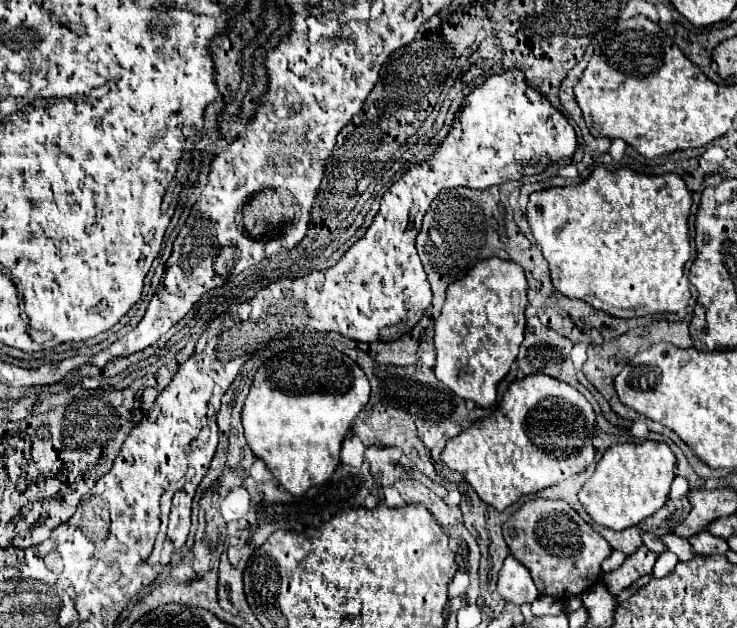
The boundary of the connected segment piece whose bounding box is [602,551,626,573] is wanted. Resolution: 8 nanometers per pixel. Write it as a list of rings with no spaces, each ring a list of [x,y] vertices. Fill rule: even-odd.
[[[612,551],[612,555],[602,563],[602,571],[614,571],[620,567],[620,563],[626,559],[626,555],[622,555],[622,551]]]

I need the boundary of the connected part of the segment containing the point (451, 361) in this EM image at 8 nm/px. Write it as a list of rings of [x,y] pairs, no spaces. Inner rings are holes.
[[[490,257],[474,265],[466,277],[448,285],[446,301],[440,317],[434,323],[434,347],[436,365],[434,375],[446,387],[466,401],[474,401],[478,407],[492,407],[496,401],[496,387],[516,361],[518,347],[524,339],[524,309],[526,309],[526,277],[522,267],[498,257]]]

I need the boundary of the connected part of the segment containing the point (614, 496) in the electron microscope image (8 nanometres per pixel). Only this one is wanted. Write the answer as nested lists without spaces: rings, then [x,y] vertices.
[[[662,441],[618,443],[602,455],[594,475],[582,485],[578,499],[594,523],[622,531],[654,515],[666,503],[674,469],[676,457]]]

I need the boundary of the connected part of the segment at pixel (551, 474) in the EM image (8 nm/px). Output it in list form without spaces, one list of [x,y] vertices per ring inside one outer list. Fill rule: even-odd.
[[[534,373],[514,381],[494,413],[450,439],[440,457],[452,471],[464,475],[484,503],[504,511],[522,495],[584,471],[594,461],[594,429],[592,405],[578,389]]]

